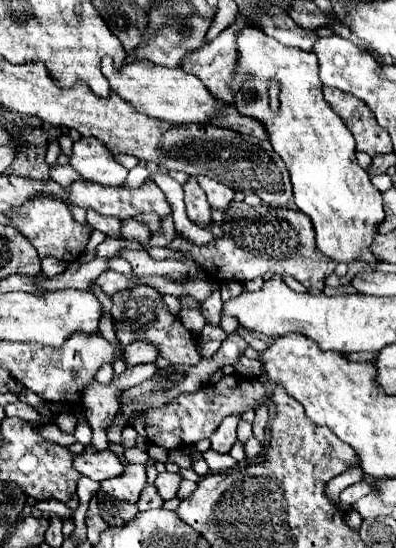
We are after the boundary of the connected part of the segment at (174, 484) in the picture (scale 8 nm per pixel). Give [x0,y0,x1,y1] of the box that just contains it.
[153,472,181,500]

